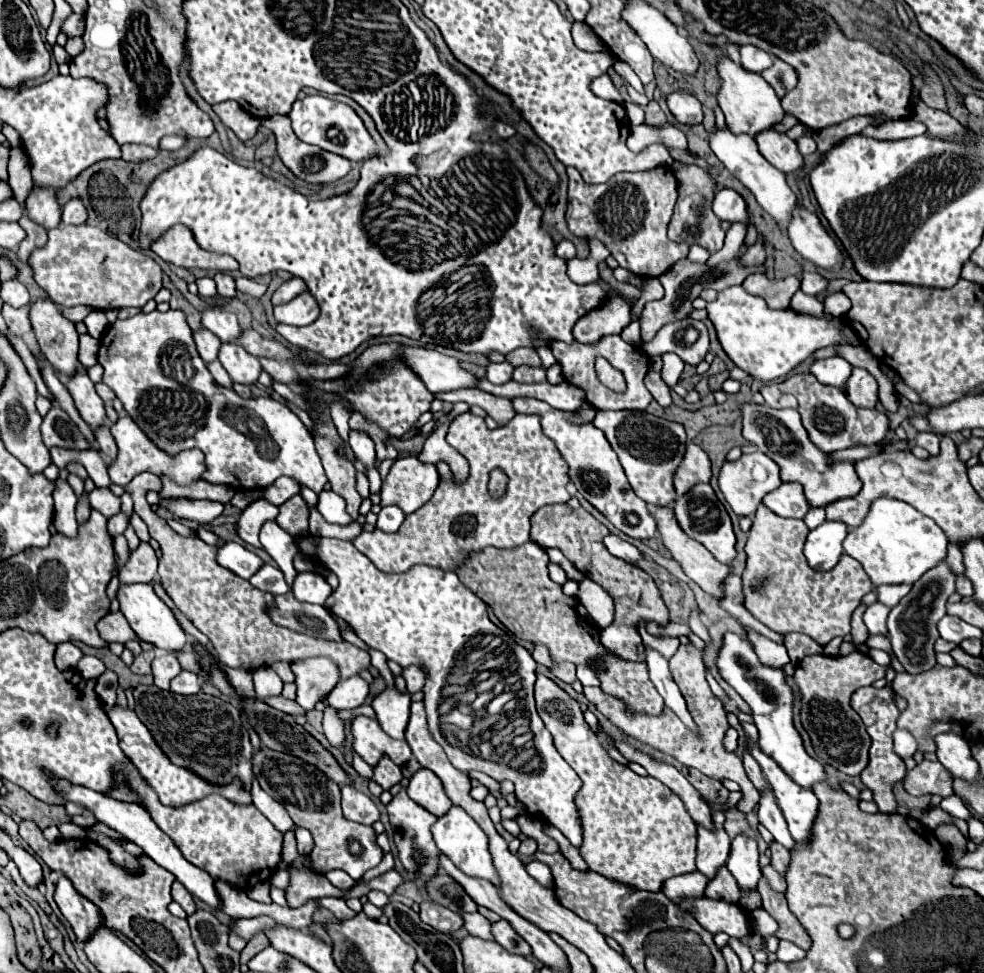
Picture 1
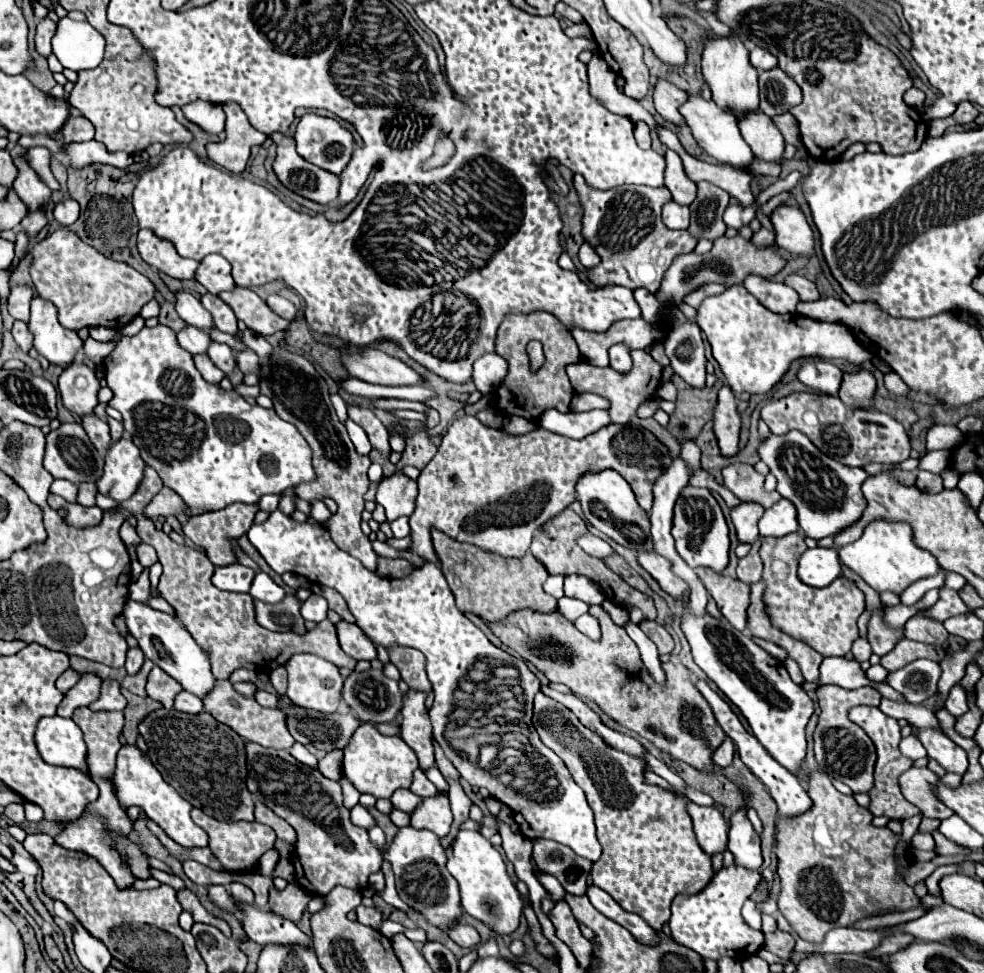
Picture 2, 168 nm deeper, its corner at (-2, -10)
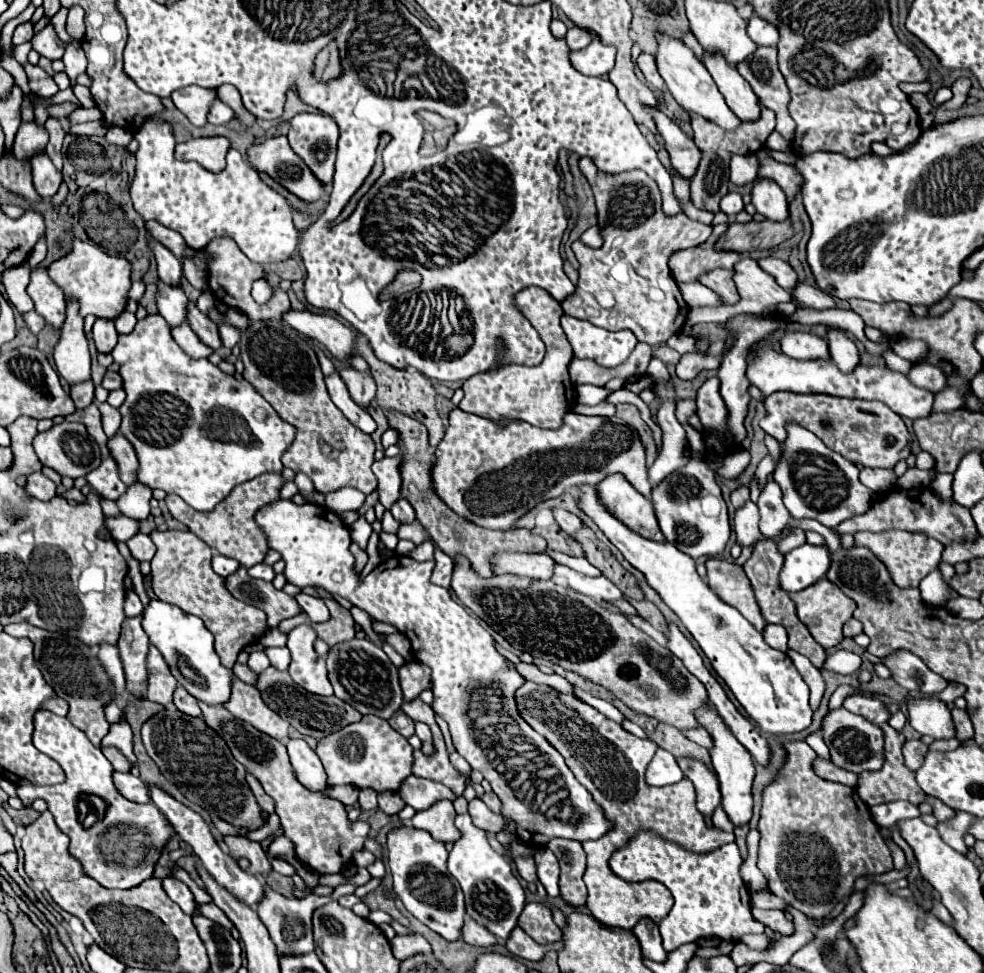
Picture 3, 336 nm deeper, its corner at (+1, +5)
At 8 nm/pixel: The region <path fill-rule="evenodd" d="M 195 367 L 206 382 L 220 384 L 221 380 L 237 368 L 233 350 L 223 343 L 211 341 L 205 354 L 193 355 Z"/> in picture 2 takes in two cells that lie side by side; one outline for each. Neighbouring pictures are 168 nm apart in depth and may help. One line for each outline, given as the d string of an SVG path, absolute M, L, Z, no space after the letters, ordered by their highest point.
M211 341L211 344L208 344L206 348L206 353L213 364L220 368L225 375L230 374L237 368L233 350L223 343Z
M205 354L193 355L195 367L206 382L220 384L221 380L226 377L224 372L213 364L212 360Z

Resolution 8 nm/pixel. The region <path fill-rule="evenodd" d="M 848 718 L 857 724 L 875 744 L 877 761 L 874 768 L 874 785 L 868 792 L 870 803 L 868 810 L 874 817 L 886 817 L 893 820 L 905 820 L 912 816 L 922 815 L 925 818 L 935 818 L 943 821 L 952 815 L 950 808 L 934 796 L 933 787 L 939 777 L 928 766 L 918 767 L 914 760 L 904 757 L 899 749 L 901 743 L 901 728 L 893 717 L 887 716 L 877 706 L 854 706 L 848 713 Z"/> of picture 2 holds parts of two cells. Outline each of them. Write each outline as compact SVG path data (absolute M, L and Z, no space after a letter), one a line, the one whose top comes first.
M854 706L848 713L848 718L853 723L857 724L865 734L869 736L870 740L875 744L877 761L874 768L874 785L871 791L868 792L870 803L868 810L874 817L886 817L893 820L905 820L912 816L921 815L921 812L917 806L908 802L903 797L899 787L899 778L906 770L909 770L914 765L914 760L904 757L899 749L899 743L901 743L901 728L893 717L887 716L877 706Z
M911 766L899 778L899 787L903 797L919 808L925 818L935 818L943 821L952 815L950 808L934 796L933 787L937 785L939 777L928 766Z

